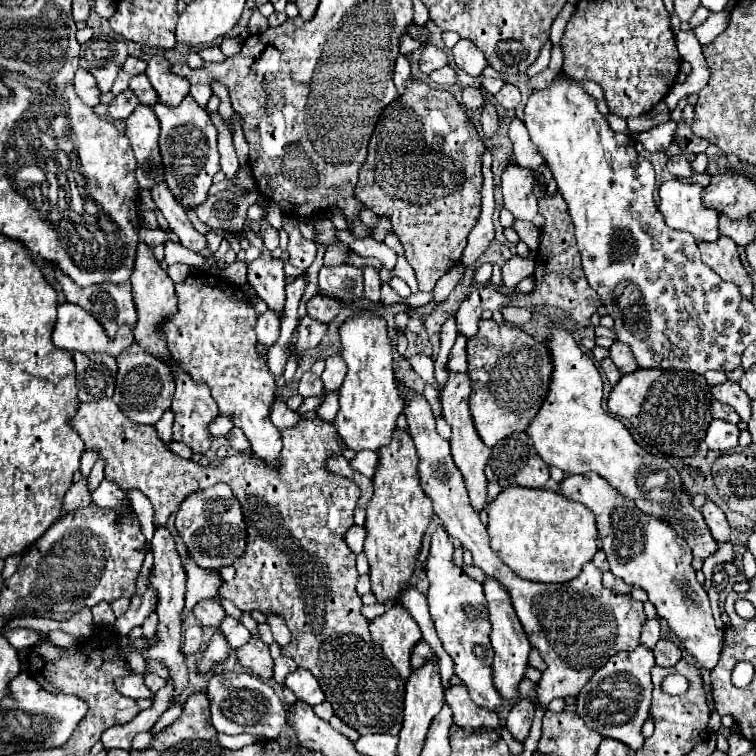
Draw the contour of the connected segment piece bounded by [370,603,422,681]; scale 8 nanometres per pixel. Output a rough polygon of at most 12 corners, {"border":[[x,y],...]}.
{"border":[[400,603],[370,621],[370,633],[406,681],[418,623]]}

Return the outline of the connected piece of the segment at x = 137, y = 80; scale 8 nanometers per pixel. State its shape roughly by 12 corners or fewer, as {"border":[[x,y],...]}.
{"border":[[136,75],[130,81],[130,91],[142,105],[158,103],[156,91],[146,75]]}

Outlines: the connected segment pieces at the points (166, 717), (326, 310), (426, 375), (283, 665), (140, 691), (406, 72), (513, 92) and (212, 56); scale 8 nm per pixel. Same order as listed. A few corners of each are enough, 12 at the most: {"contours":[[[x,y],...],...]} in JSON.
{"contours":[[[182,704],[167,709],[152,733],[160,733],[172,724],[182,713]],[[314,295],[308,315],[322,323],[332,321],[340,311],[334,297]],[[412,355],[410,367],[426,383],[434,381],[434,357],[432,355]],[[274,642],[269,649],[274,661],[273,679],[284,683],[296,671],[291,658],[284,657]],[[142,675],[114,681],[118,693],[130,699],[154,697]],[[400,55],[394,67],[396,87],[404,87],[410,79],[410,63]],[[512,83],[494,97],[504,109],[516,109],[520,91]],[[220,47],[200,51],[206,63],[222,63],[226,55]]]}

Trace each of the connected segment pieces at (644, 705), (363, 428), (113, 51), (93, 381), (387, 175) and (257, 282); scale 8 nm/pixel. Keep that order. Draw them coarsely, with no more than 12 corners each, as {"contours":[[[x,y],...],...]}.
{"contours":[[[620,651],[576,697],[592,731],[634,751],[654,653]],[[386,321],[340,327],[348,373],[338,435],[354,451],[392,441],[404,407]],[[124,41],[82,43],[80,67],[102,93],[110,91],[128,57]],[[76,353],[78,399],[110,399],[116,359]],[[414,81],[376,123],[354,197],[390,217],[420,291],[480,217],[484,143]],[[268,249],[248,263],[248,283],[278,317],[284,269]]]}

